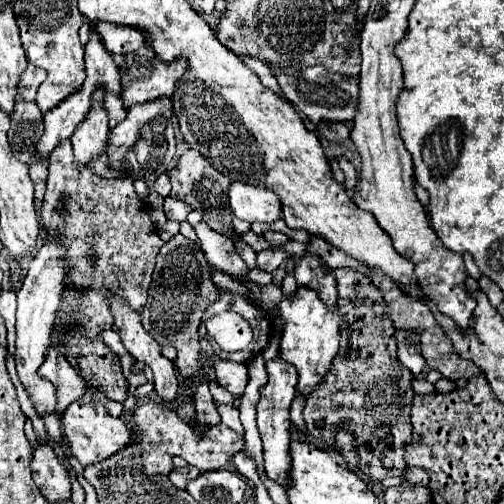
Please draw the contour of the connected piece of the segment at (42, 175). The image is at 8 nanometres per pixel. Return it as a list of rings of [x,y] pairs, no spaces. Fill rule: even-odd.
[[[41,159],[39,161],[33,161],[29,165],[29,175],[31,175],[31,181],[35,183],[35,199],[41,201],[43,195],[45,195],[45,179],[47,179],[47,159]]]

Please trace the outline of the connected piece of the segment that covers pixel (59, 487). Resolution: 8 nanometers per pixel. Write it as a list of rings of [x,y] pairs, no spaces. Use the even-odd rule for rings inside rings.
[[[39,439],[33,447],[31,471],[33,471],[35,485],[49,499],[49,503],[65,501],[71,497],[71,485],[69,485],[67,469],[59,463],[51,445],[41,443]]]

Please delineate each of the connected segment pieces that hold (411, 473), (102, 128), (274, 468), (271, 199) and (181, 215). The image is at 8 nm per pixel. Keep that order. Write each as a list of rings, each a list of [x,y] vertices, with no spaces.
[[[409,467],[407,469],[407,475],[405,479],[413,485],[425,485],[427,487],[427,481],[429,481],[429,473],[427,469],[419,469],[419,467]]]
[[[95,91],[93,109],[89,117],[83,123],[79,123],[79,127],[71,135],[75,161],[81,167],[89,167],[93,159],[107,153],[107,137],[109,137],[107,121],[109,121],[107,111],[103,109],[103,91]]]
[[[281,353],[265,363],[267,369],[267,385],[261,387],[261,399],[257,403],[257,427],[263,439],[263,459],[265,459],[265,471],[267,475],[281,483],[287,485],[287,473],[291,467],[291,457],[289,457],[289,427],[291,427],[291,419],[289,419],[289,405],[295,397],[295,385],[297,385],[297,369],[293,365],[287,365],[287,361],[281,359]]]
[[[231,183],[229,205],[235,217],[247,223],[273,223],[281,217],[283,209],[279,197],[273,191],[245,183]]]
[[[171,195],[165,197],[165,213],[167,213],[167,219],[175,219],[175,221],[185,221],[191,207],[185,203],[185,201],[179,201],[179,199],[173,199]]]

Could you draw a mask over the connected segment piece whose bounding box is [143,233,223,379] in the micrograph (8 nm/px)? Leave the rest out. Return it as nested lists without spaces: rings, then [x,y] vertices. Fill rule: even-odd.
[[[177,233],[171,241],[167,241],[159,255],[153,273],[153,283],[149,287],[149,297],[143,307],[143,327],[153,335],[155,341],[167,345],[173,343],[177,349],[177,369],[187,377],[203,375],[203,355],[199,347],[199,333],[197,327],[205,309],[217,301],[223,291],[213,283],[209,263],[199,247],[197,241],[191,241]]]

